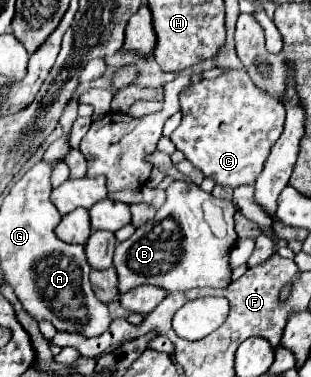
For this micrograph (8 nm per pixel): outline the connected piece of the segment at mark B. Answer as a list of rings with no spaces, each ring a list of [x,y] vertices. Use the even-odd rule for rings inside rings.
[[[174,181],[166,189],[166,195],[168,199],[158,209],[156,217],[138,227],[128,241],[116,245],[114,267],[118,273],[118,293],[124,295],[144,283],[164,287],[170,293],[192,287],[228,287],[232,283],[230,251],[238,241],[234,231],[236,207],[232,201],[218,199],[218,207],[222,207],[228,225],[228,233],[218,237],[212,233],[202,211],[202,203],[214,199],[212,193],[204,193],[198,185],[188,181]]]

